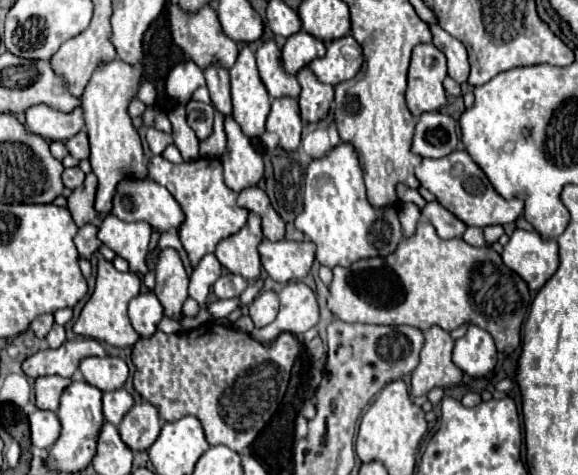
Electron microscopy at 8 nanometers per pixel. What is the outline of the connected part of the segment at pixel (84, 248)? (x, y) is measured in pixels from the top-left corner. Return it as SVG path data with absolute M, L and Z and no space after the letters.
M86 223L86 225L82 225L78 229L78 233L74 237L74 243L76 243L78 253L82 257L86 257L86 259L90 259L92 253L102 245L102 241L96 237L96 233L98 233L98 227L92 225L92 223Z

